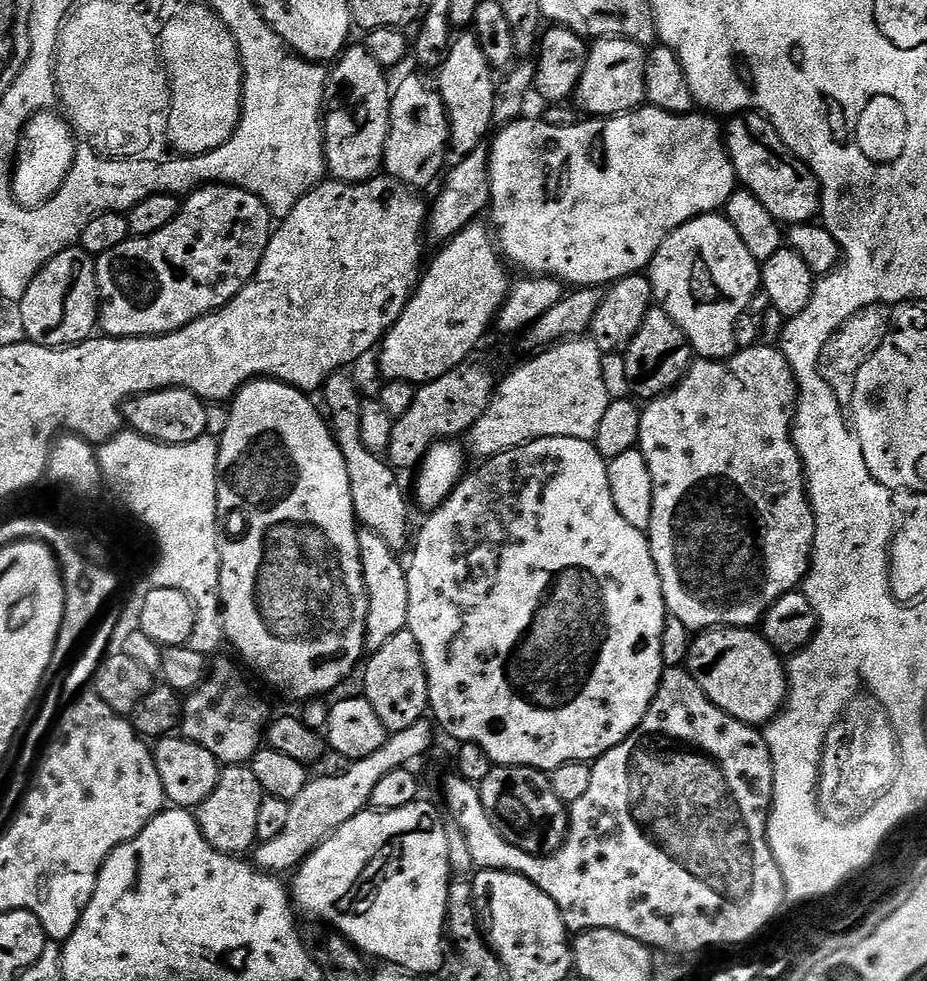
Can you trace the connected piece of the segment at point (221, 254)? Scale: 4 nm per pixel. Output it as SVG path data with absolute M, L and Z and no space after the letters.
M208 184L195 189L181 203L178 215L169 224L162 226L162 230L149 236L132 236L126 242L122 242L122 246L114 246L114 250L106 250L106 254L95 257L96 281L100 291L99 331L105 336L165 336L167 332L176 332L198 318L217 312L219 308L225 308L256 277L256 271L266 254L266 246L270 242L273 231L274 217L272 211L262 202L262 198L241 188L234 188L230 184Z

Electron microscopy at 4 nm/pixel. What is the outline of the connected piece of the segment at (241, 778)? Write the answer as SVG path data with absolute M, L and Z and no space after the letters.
M227 765L221 771L218 786L214 786L214 794L210 794L210 798L206 798L195 813L206 842L227 856L240 856L248 847L249 851L257 843L258 809L264 797L262 786L258 786L258 778L254 778L254 770L250 766Z

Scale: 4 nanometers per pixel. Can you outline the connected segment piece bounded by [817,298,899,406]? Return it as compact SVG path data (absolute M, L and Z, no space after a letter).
M887 298L884 302L880 302L878 306L870 306L872 310L868 310L864 314L852 312L850 316L845 316L840 324L832 328L833 337L822 348L822 354L818 354L817 357L819 363L818 374L820 381L829 391L835 394L841 406L845 404L846 400L851 402L854 400L857 385L860 382L860 374L870 364L868 356L877 356L879 349L882 349L884 344L887 343L893 330L893 317L898 305L897 299Z

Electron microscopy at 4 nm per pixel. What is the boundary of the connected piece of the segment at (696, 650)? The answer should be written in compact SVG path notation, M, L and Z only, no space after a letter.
M709 628L699 633L688 651L686 671L720 709L738 718L743 724L767 725L768 721L778 715L784 701L788 699L788 673L781 653L775 652L764 641L763 635L752 628Z

